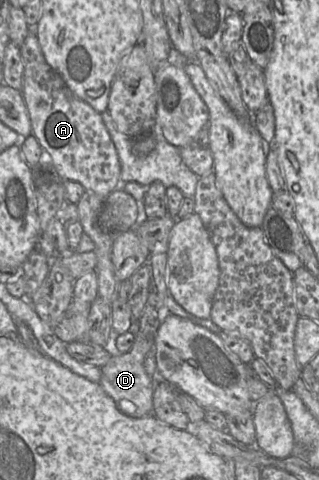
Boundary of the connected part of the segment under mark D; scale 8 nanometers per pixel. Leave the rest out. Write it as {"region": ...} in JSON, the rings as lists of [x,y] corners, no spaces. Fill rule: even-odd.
{"region":[[[147,302],[139,319],[139,329],[131,350],[119,356],[112,356],[100,368],[100,386],[115,401],[118,410],[132,418],[153,415],[154,380],[147,374],[144,363],[148,353],[155,347],[155,339],[161,321],[167,315],[172,315],[166,310],[167,307],[165,305],[162,309],[156,310]]]}

